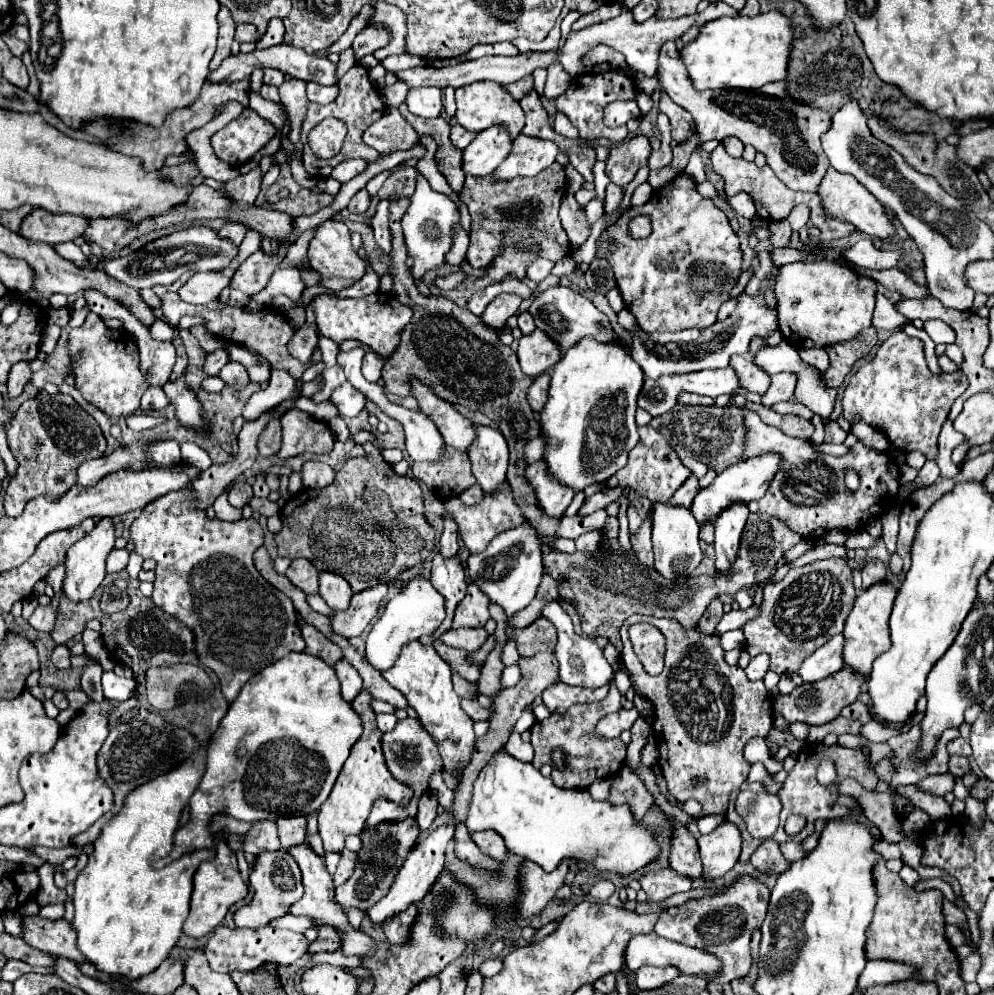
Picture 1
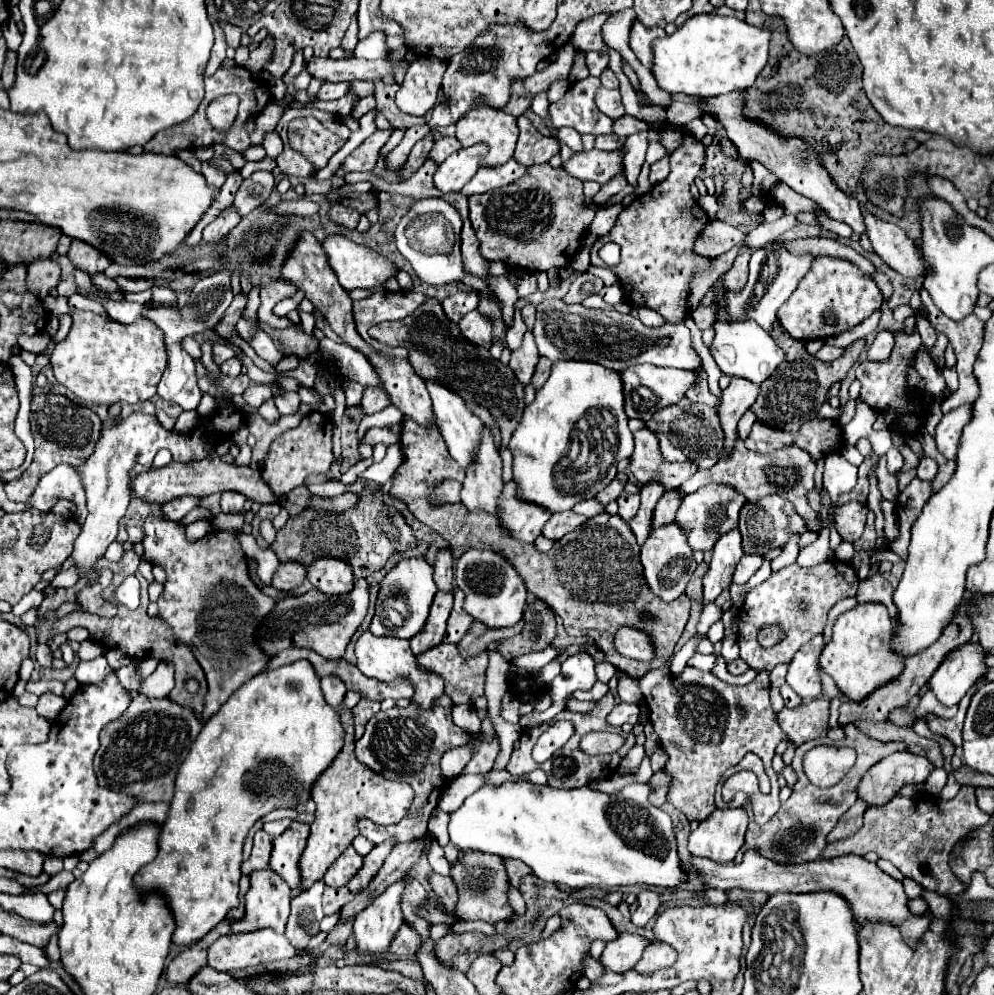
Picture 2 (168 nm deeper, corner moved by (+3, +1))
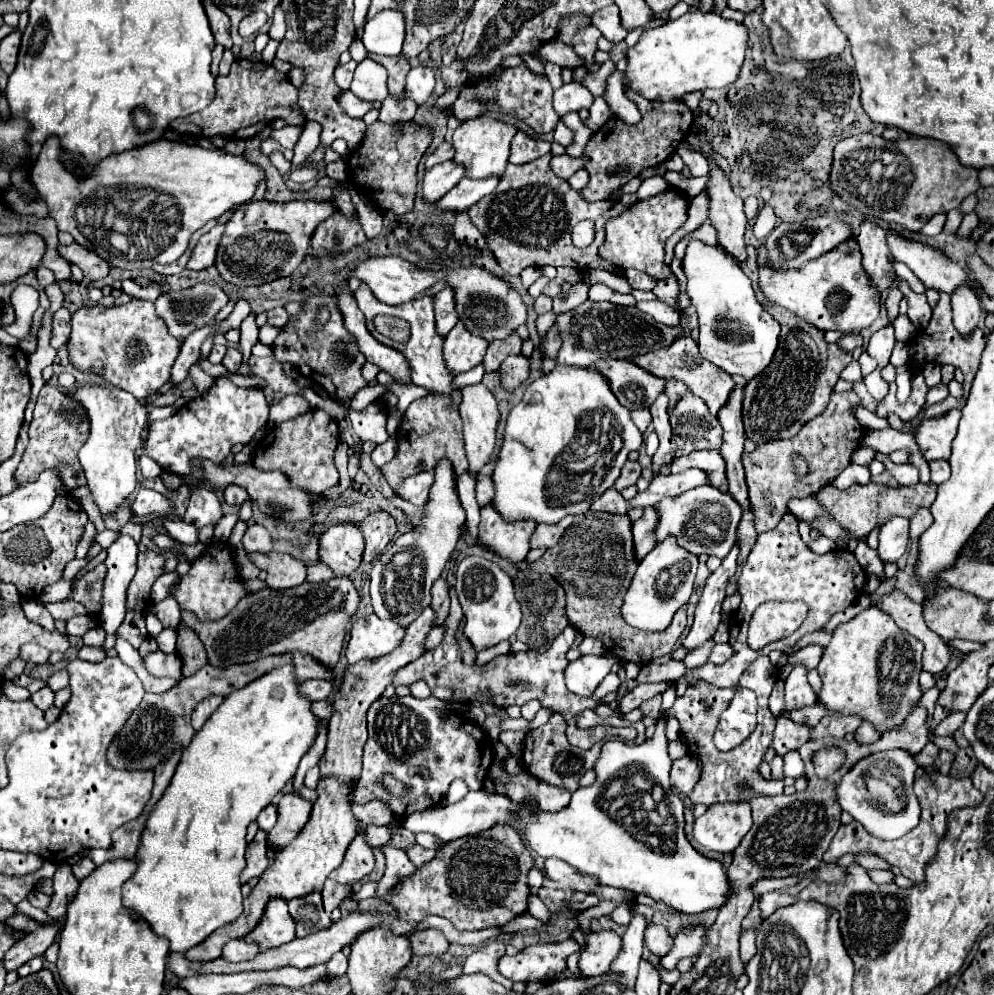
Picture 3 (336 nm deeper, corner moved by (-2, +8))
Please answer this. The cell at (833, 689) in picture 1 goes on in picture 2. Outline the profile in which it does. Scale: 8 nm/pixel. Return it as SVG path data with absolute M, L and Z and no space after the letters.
M818 697L794 709L784 707L778 713L778 725L788 735L788 739L798 747L810 739L818 739L826 735L828 711L830 711L830 699Z

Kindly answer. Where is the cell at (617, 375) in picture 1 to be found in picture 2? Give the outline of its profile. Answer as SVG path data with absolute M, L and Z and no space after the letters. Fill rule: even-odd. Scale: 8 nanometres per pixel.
M562 361L552 365L552 373L542 389L536 391L534 403L526 405L522 423L514 431L510 439L510 451L514 453L514 481L518 483L520 491L518 497L530 499L532 503L538 503L546 507L552 513L572 509L574 503L582 499L592 499L598 491L602 491L616 475L616 465L620 459L628 459L634 451L634 437L628 429L628 415L624 411L624 385L618 371L612 371L600 363L590 361ZM582 425L598 427L592 429L592 453L590 461L582 467L576 467L576 463L560 463L562 457L566 457L574 431L582 431Z

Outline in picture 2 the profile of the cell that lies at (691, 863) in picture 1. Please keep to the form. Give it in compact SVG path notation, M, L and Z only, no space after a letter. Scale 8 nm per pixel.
M758 849L746 851L740 865L728 863L718 865L704 857L690 857L692 869L698 875L698 869L704 869L706 863L706 877L700 877L702 883L708 889L748 889L748 891L764 891L764 893L776 893L776 891L794 891L794 893L810 893L810 891L838 891L842 897L848 899L848 903L854 909L856 923L886 923L896 929L900 929L906 945L916 947L918 941L924 937L926 929L930 929L932 915L920 915L916 917L908 907L908 897L904 893L904 887L900 881L886 875L876 863L866 861L860 855L842 855L834 859L820 859L814 863L778 863L774 859L764 857Z

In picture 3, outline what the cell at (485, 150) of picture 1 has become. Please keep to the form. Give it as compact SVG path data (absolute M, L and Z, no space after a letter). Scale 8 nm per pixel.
M449 160L447 164L437 164L435 168L425 172L425 178L423 178L423 200L425 202L437 202L461 178L463 178L463 168L457 168L457 164L453 160Z

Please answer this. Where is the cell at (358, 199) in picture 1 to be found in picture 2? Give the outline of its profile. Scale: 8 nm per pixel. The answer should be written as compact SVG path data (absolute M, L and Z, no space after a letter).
M340 203L332 205L332 209L330 209L328 213L330 213L330 217L332 217L336 223L342 223L342 225L346 225L346 227L350 227L350 229L356 229L358 219L360 219L360 213L358 213L356 209L346 207L346 205L340 205Z

